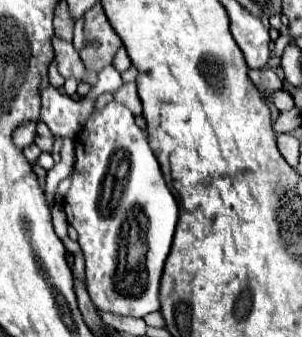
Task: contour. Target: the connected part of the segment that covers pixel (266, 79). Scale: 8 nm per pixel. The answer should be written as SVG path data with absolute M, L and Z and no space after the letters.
M263 68L263 70L249 70L249 78L253 80L253 84L261 90L281 90L283 82L279 80L279 76L271 70L271 68Z

